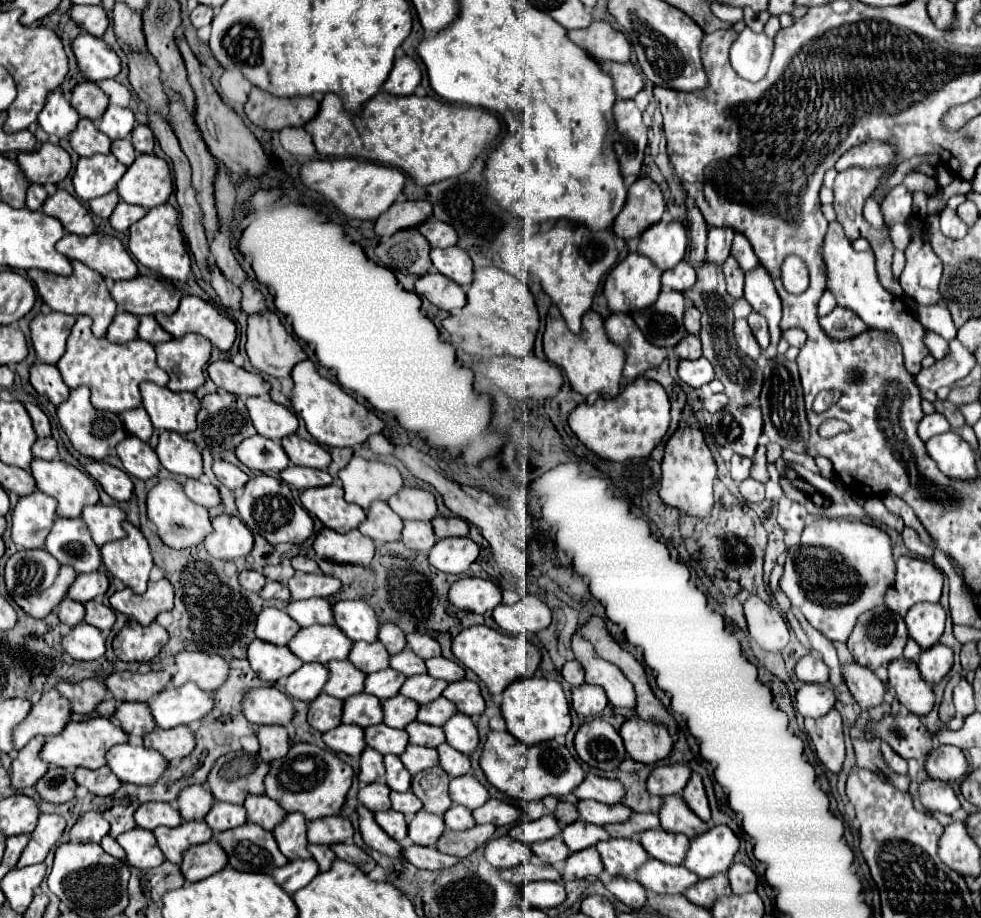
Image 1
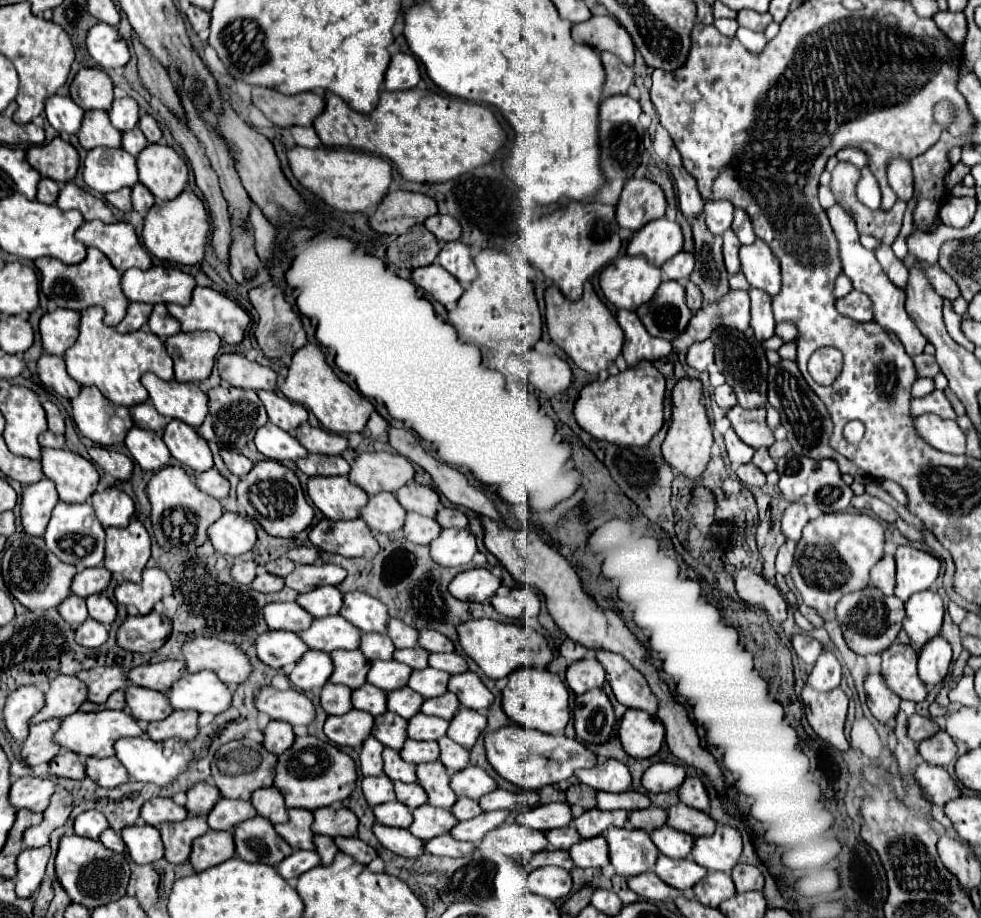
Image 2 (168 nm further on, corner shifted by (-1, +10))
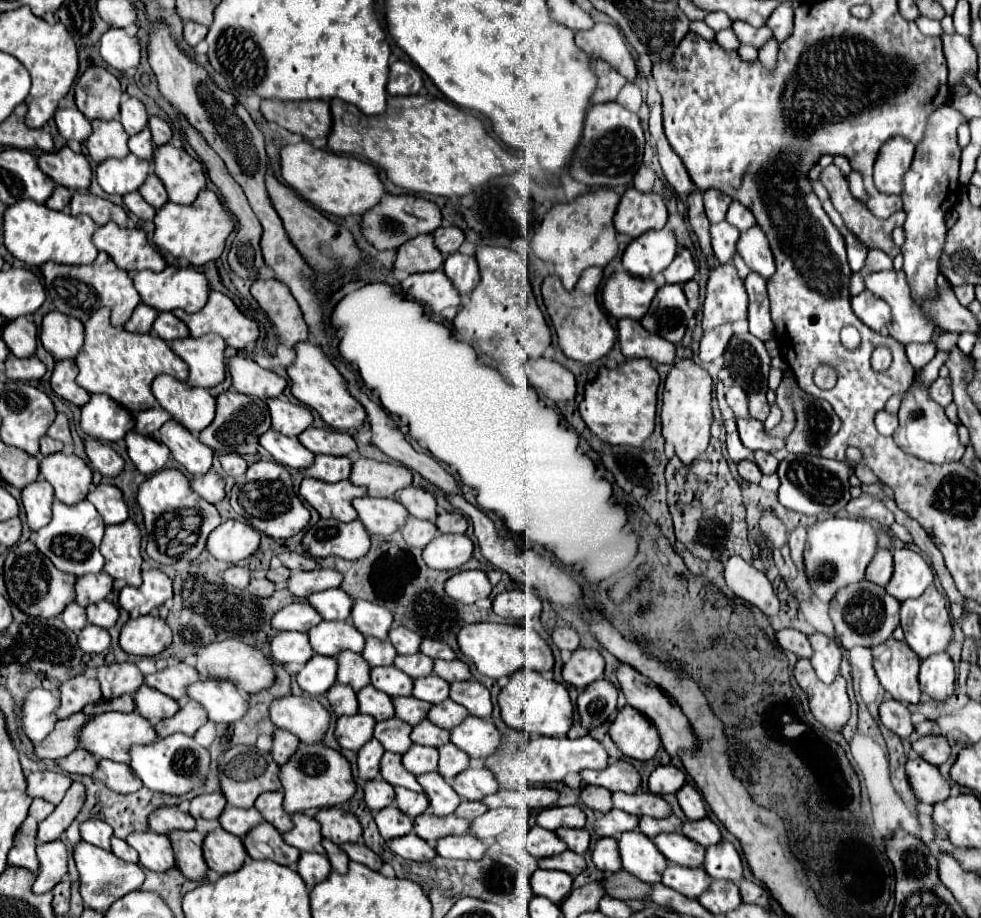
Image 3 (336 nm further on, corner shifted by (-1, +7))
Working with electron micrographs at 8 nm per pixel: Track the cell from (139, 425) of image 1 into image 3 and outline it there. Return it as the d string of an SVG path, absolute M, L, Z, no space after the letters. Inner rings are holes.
M159 406L149 408L149 410L139 412L139 414L135 416L135 430L137 430L139 434L153 436L169 418L171 418L171 416L169 416L163 408L159 408Z

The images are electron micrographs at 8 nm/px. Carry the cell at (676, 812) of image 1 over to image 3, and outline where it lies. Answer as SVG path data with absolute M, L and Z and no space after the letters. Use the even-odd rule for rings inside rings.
M701 818L697 822L683 822L681 826L683 834L695 842L699 842L701 846L713 846L717 842L721 842L721 832L719 828L709 820L709 818Z

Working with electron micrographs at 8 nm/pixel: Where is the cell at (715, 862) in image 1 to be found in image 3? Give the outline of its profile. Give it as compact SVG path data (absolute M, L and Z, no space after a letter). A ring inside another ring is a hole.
M721 840L715 846L709 846L705 850L705 862L703 870L713 878L713 880L731 880L739 882L743 878L743 868L741 868L741 856L735 850L735 846L727 840Z

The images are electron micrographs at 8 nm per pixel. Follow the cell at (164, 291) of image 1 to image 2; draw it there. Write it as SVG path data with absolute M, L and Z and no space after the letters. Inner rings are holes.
M155 265L147 271L133 267L123 273L121 287L129 301L187 305L195 289L195 277L169 265Z

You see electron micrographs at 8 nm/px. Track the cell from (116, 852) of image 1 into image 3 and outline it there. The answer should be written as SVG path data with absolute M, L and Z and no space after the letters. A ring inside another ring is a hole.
M111 838L111 852L125 860L125 862L135 862L137 864L137 852L125 842L125 840L119 840L119 838Z

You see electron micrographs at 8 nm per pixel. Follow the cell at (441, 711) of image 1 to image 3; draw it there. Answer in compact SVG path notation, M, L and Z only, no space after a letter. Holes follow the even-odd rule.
M447 698L447 700L439 702L439 704L433 704L431 710L429 710L429 714L427 714L427 718L429 718L433 724L445 728L445 730L451 730L453 726L461 724L467 714L469 714L469 712L467 712L461 704L457 704L457 702L453 702L451 698Z

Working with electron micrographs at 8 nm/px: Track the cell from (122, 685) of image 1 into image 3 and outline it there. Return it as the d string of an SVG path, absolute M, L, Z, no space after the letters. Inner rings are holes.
M181 662L177 666L171 666L171 668L165 668L165 670L159 670L155 674L149 674L145 676L145 684L149 688L155 688L163 694L167 694L169 698L173 700L179 700L185 696L185 690L187 686L191 686L193 682L199 680L199 674L193 666Z

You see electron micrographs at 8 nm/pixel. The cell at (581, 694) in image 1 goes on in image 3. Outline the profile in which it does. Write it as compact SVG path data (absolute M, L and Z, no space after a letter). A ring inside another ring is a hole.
M577 648L571 660L563 666L563 680L575 686L579 692L583 692L585 686L603 676L603 670L605 670L605 660L597 650Z

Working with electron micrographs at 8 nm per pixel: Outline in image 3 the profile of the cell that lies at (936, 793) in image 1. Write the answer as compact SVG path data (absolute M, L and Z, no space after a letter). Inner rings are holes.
M915 758L907 762L907 778L917 796L917 800L925 804L937 804L949 798L949 782L943 780L939 768L931 766L923 758Z

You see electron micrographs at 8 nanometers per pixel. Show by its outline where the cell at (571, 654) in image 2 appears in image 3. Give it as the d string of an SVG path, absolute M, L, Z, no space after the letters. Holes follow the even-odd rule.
M555 628L553 632L553 644L561 650L561 652L573 652L579 648L579 636L573 628Z

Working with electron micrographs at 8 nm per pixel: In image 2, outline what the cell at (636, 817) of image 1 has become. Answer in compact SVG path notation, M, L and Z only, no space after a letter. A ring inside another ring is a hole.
M649 807L641 811L631 811L629 813L629 825L635 829L643 829L647 833L667 825L667 811L659 807Z

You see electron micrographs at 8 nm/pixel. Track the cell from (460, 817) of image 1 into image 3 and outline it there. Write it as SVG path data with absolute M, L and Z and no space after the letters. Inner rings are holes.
M463 800L463 802L457 806L455 816L465 818L465 820L473 820L473 818L477 818L477 816L485 814L485 812L487 812L487 806L485 806L483 802L471 802L471 800Z

